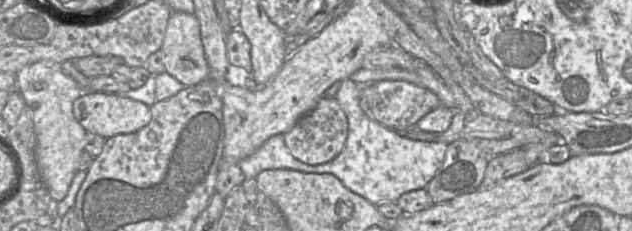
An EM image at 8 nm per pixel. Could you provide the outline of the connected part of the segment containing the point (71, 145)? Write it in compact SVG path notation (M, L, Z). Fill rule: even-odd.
M38 61L22 67L16 72L16 87L26 106L33 111L35 156L39 174L52 198L57 202L62 201L84 151L87 131L73 115L73 102L84 93L84 89L62 71L61 63L53 61Z

